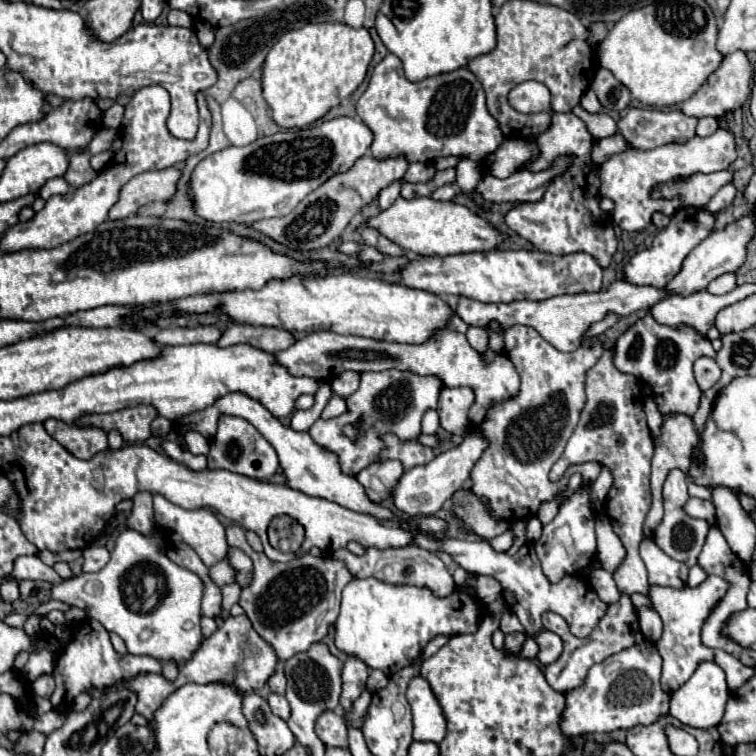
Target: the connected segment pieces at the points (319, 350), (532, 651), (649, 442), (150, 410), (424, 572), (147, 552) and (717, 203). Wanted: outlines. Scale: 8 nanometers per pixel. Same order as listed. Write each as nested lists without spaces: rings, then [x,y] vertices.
[[[443,328],[435,330],[433,336],[421,344],[399,344],[387,340],[373,340],[363,336],[341,336],[335,332],[311,332],[295,340],[289,348],[273,354],[275,364],[283,366],[291,376],[309,376],[315,380],[331,380],[345,370],[367,372],[381,368],[401,368],[411,370],[421,376],[441,376],[445,386],[469,386],[475,392],[475,402],[469,408],[469,422],[473,426],[481,424],[487,408],[493,402],[509,400],[517,394],[519,376],[513,368],[513,362],[501,354],[491,364],[483,364],[479,352],[469,346],[463,334]]]
[[[527,636],[517,654],[511,654],[511,652],[507,652],[507,650],[503,650],[503,652],[505,652],[505,656],[515,656],[515,658],[535,658],[537,652],[539,652],[539,648],[537,648],[535,640],[533,640],[531,636]]]
[[[613,348],[605,350],[593,368],[585,374],[585,406],[581,410],[581,420],[569,438],[565,452],[553,464],[549,480],[557,482],[571,464],[597,462],[611,470],[613,486],[609,488],[605,500],[605,512],[611,520],[613,532],[621,538],[627,556],[615,568],[613,580],[617,588],[625,594],[647,594],[647,570],[639,556],[639,544],[643,540],[643,522],[651,508],[651,490],[649,490],[649,472],[653,456],[653,438],[645,422],[643,412],[643,388],[639,378],[627,376],[613,366]]]
[[[133,406],[111,414],[85,416],[85,420],[79,420],[79,426],[97,426],[105,432],[117,428],[127,442],[145,442],[151,436],[149,426],[155,416],[157,410],[153,406]]]
[[[413,546],[413,548],[389,548],[389,550],[367,548],[363,556],[355,556],[349,550],[341,548],[341,550],[335,550],[331,556],[335,560],[341,560],[349,568],[353,578],[377,578],[377,580],[381,580],[385,584],[407,584],[407,586],[429,588],[439,598],[447,598],[457,590],[457,586],[455,586],[451,574],[447,572],[447,568],[443,566],[443,562],[435,554],[431,554],[431,552],[427,552],[427,550],[419,548],[419,546]]]
[[[123,530],[117,540],[115,548],[111,552],[111,560],[101,572],[93,574],[79,574],[69,580],[63,580],[61,584],[51,586],[51,598],[69,602],[71,606],[77,606],[85,610],[87,618],[99,620],[109,632],[117,632],[131,654],[145,654],[153,656],[161,662],[173,658],[177,664],[183,664],[193,656],[193,648],[201,644],[203,634],[199,628],[201,618],[201,596],[203,596],[203,584],[197,574],[173,564],[165,554],[161,554],[163,538],[157,536],[141,536],[133,530]]]
[[[725,184],[713,198],[711,198],[711,202],[705,206],[709,212],[713,212],[713,214],[717,214],[719,210],[723,210],[727,204],[731,204],[733,202],[733,198],[735,198],[735,186],[733,184]]]

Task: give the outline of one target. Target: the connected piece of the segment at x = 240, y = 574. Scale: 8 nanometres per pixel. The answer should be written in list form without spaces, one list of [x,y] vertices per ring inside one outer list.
[[[229,548],[227,557],[229,564],[236,570],[236,582],[244,587],[249,584],[252,576],[252,560],[241,550]]]

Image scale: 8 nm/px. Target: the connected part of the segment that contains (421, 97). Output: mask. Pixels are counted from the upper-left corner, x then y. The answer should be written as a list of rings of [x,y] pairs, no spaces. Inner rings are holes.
[[[387,54],[373,68],[369,86],[357,102],[357,116],[371,128],[375,136],[371,144],[371,154],[377,160],[405,158],[407,162],[433,162],[435,158],[443,156],[467,156],[481,162],[489,152],[495,152],[497,146],[505,140],[497,120],[493,120],[493,116],[487,112],[483,86],[467,68],[425,78],[421,82],[409,82],[403,74],[403,64],[395,54]]]

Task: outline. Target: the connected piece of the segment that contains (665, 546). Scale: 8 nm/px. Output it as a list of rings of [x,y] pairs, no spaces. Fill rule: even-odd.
[[[671,470],[671,474],[667,476],[667,482],[663,486],[663,500],[665,500],[665,516],[663,516],[663,522],[657,526],[653,540],[667,556],[671,556],[687,566],[695,566],[711,524],[707,520],[691,518],[683,512],[683,504],[689,500],[689,494],[687,494],[687,480],[681,470]]]

